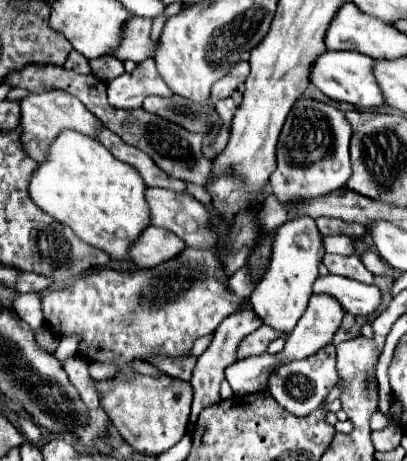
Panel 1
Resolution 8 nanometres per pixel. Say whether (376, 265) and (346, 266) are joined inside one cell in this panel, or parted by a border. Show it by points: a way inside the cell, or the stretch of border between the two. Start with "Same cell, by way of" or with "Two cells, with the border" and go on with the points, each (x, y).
Two cells, with the border (371, 248), (369, 251), (366, 251), (364, 254), (361, 254), (361, 258), (362, 261), (365, 263), (365, 266), (375, 276)

